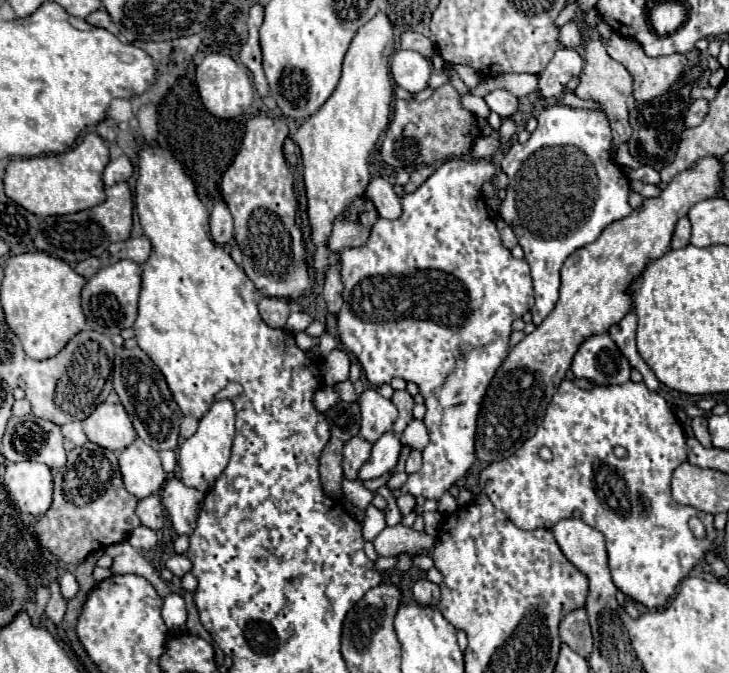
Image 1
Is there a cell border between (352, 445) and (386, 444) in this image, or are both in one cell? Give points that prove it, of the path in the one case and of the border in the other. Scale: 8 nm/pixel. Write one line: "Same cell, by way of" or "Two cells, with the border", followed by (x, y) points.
Two cells, with the border (358, 478), (359, 469), (369, 460), (373, 444)

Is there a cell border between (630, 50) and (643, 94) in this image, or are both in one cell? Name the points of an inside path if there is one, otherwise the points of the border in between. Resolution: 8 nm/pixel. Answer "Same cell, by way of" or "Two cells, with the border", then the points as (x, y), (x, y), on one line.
Same cell, by way of (647, 85)

